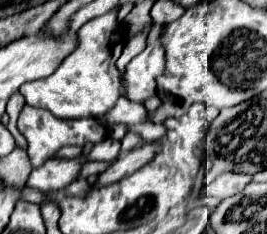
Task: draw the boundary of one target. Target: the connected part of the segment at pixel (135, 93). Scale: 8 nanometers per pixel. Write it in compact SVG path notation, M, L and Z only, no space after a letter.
M151 36L147 46L141 54L137 54L125 72L125 86L123 96L135 102L147 100L151 94L157 92L155 78L165 68L165 48L159 42L159 36Z

